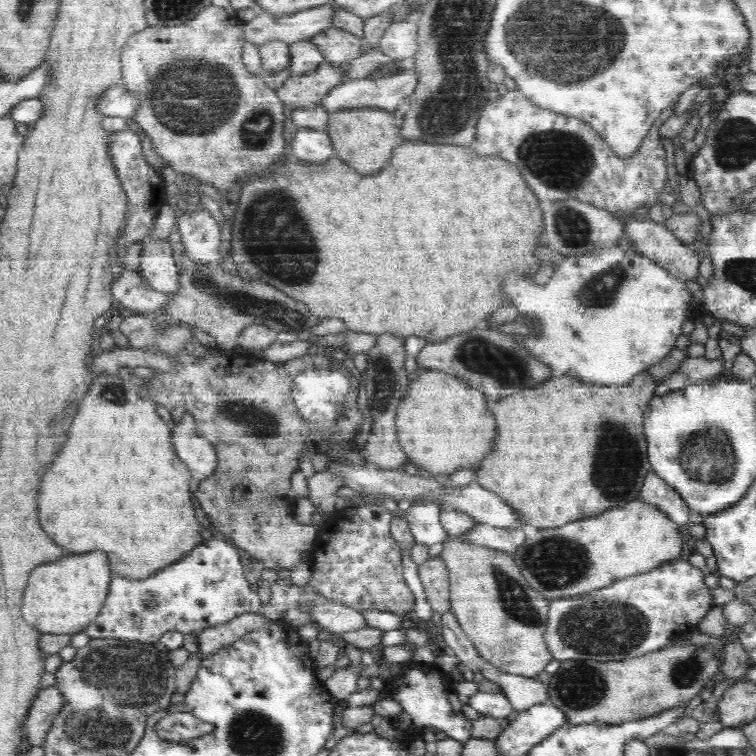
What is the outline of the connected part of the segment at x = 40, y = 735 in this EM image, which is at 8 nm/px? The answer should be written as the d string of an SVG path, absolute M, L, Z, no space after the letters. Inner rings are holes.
M55 684L39 691L38 696L32 700L32 706L28 708L23 726L31 746L43 746L42 740L45 740L46 733L64 704L66 701Z

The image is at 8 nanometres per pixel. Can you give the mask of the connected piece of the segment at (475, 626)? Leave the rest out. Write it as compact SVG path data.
M452 535L442 548L440 558L449 571L451 610L479 656L507 674L537 678L546 671L553 660L543 637L551 602L528 585L512 554L468 544Z

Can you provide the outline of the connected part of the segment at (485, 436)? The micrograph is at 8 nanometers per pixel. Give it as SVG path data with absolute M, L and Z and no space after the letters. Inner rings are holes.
M425 371L416 374L407 386L402 402L397 406L395 425L400 447L408 460L436 476L447 476L453 472L466 470L468 466L479 468L486 452L495 447L496 416L492 406L488 406L484 392L472 388L466 381L442 371Z

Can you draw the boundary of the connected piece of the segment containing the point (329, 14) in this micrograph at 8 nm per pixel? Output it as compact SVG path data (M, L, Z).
M332 3L320 5L317 7L298 10L298 12L281 13L275 16L272 12L258 12L257 16L248 23L244 23L244 38L247 42L254 45L262 45L272 42L284 42L288 45L293 43L309 40L319 32L333 26L334 9Z

